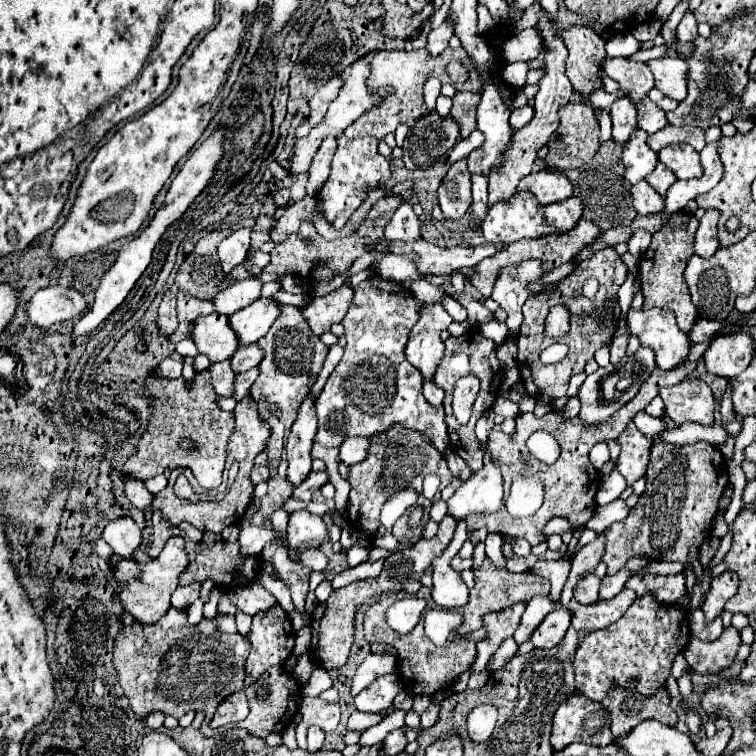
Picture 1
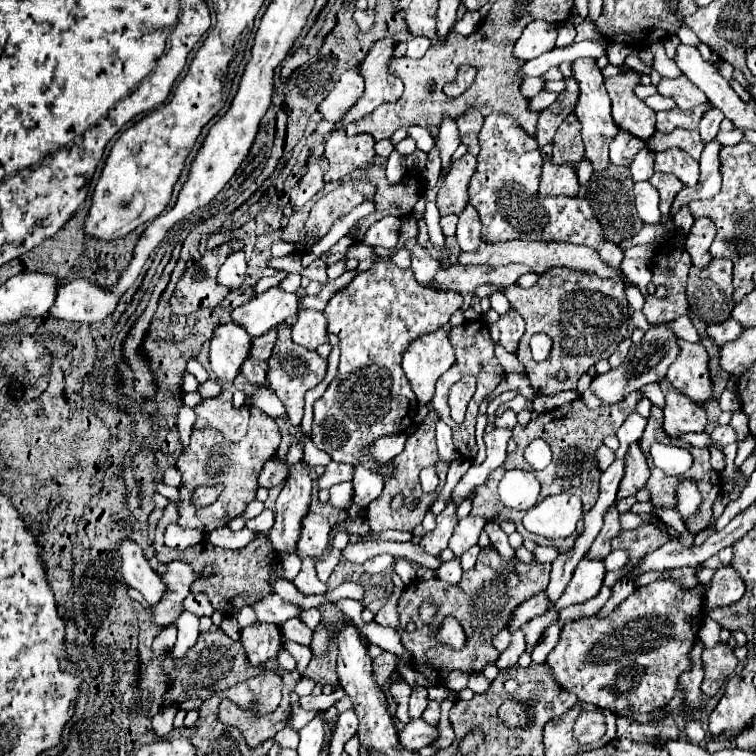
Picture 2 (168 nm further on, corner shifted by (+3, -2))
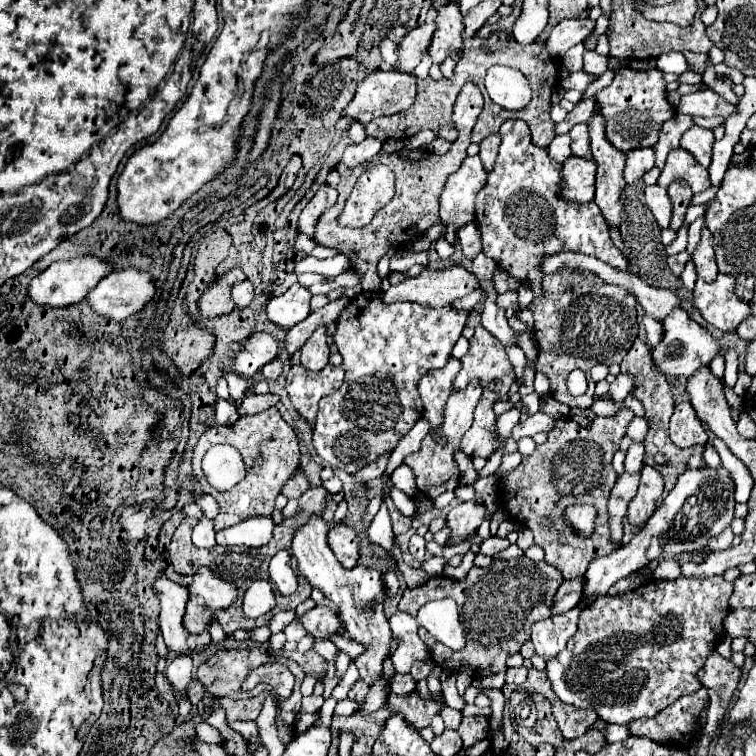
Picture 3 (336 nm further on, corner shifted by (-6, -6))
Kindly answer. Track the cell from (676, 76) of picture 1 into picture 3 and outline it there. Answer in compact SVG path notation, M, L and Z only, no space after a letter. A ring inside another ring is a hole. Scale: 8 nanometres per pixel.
M705 87L705 89L697 91L697 93L683 95L677 111L693 115L693 117L695 115L701 115L701 117L713 117L713 115L729 117L735 111L735 107L729 105L725 99L721 99L713 89Z

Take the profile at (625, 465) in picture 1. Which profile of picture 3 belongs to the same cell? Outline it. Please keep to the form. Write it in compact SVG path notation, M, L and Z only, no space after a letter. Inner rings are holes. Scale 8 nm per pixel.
M643 465L641 483L637 495L631 499L627 509L627 519L631 525L641 527L655 511L655 503L663 493L663 477L655 467Z

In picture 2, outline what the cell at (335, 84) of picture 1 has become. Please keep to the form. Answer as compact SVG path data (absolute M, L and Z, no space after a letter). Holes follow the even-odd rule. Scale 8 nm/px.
M350 69L342 73L340 81L332 89L332 93L318 105L318 111L324 115L326 121L340 121L350 107L362 97L364 93L364 77L358 69Z

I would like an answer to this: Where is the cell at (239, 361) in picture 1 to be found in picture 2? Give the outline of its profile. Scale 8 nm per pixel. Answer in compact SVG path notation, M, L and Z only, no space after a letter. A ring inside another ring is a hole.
M272 329L260 337L256 337L252 341L252 351L250 351L250 357L252 359L262 359L266 361L270 355L272 355L272 349L274 349L274 343L276 343L276 337L278 337L278 331Z

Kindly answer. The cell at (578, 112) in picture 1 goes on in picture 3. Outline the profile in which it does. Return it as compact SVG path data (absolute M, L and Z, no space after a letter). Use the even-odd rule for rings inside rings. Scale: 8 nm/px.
M585 123L575 125L569 135L571 135L571 151L573 151L573 155L583 157L583 159L589 159L589 157L591 157L591 151L589 151L587 125L585 125Z

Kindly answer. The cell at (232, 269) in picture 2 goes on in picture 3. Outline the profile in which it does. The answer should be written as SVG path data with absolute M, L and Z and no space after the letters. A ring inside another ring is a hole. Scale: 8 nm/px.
M243 279L243 281L231 285L231 297L239 307L247 307L251 303L253 295L255 295L255 287L249 279Z

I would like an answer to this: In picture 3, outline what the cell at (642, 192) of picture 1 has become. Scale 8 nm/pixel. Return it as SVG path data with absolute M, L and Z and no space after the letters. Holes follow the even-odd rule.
M653 185L653 187L645 187L645 203L647 207L651 209L651 213L655 215L659 227L669 227L669 221L671 221L671 201L667 197L667 189L659 187L659 185Z

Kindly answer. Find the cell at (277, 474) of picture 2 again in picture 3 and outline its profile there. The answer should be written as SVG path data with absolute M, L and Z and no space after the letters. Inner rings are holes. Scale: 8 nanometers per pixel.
M295 471L295 475L291 475L291 479L283 485L283 491L281 493L285 497L289 497L289 499L297 499L307 489L309 489L309 483L307 483L303 471Z

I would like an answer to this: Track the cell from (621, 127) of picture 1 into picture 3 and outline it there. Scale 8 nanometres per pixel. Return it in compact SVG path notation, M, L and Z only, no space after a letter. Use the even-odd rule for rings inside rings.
M639 147L635 151L627 151L625 163L625 181L635 183L655 165L655 155L651 147Z

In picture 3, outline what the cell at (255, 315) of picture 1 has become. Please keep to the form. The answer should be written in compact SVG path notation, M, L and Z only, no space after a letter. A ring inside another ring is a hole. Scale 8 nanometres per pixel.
M293 283L283 295L269 299L267 309L265 309L267 319L279 327L289 329L295 323L307 319L309 299L311 299L311 293L303 285Z

